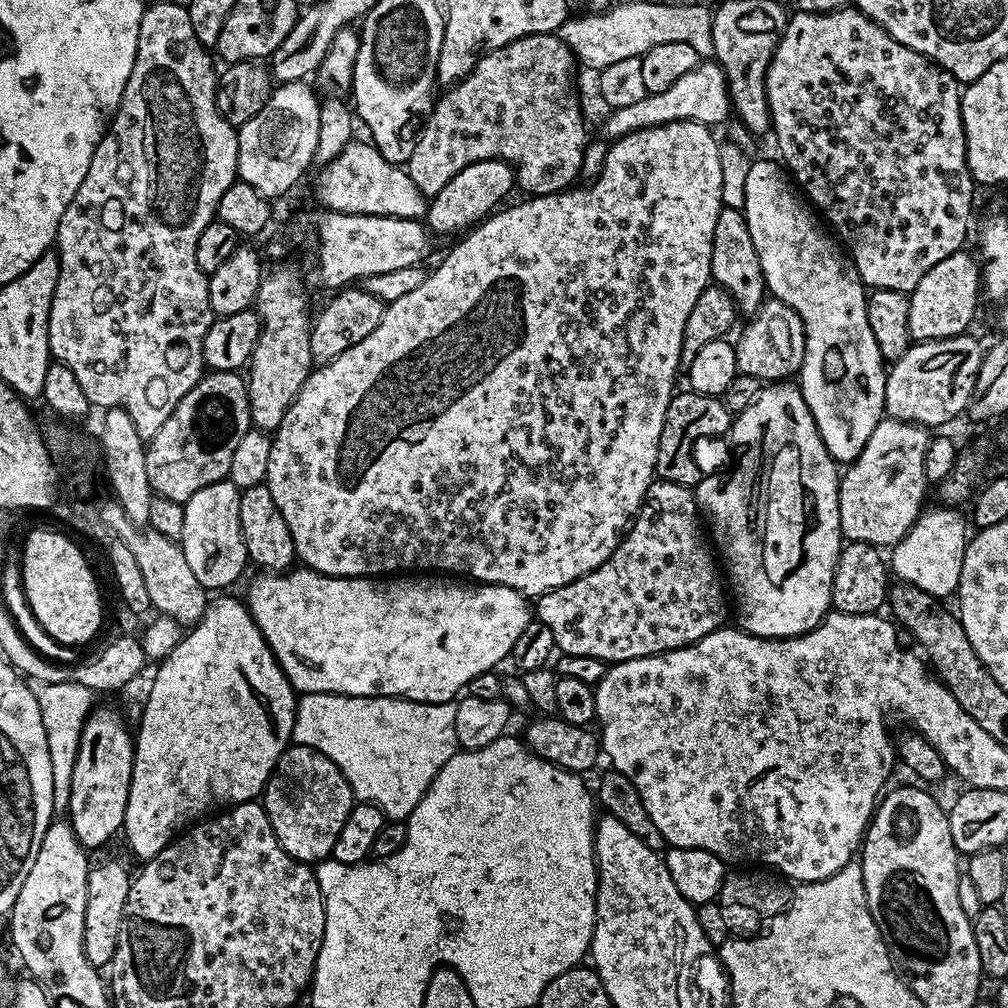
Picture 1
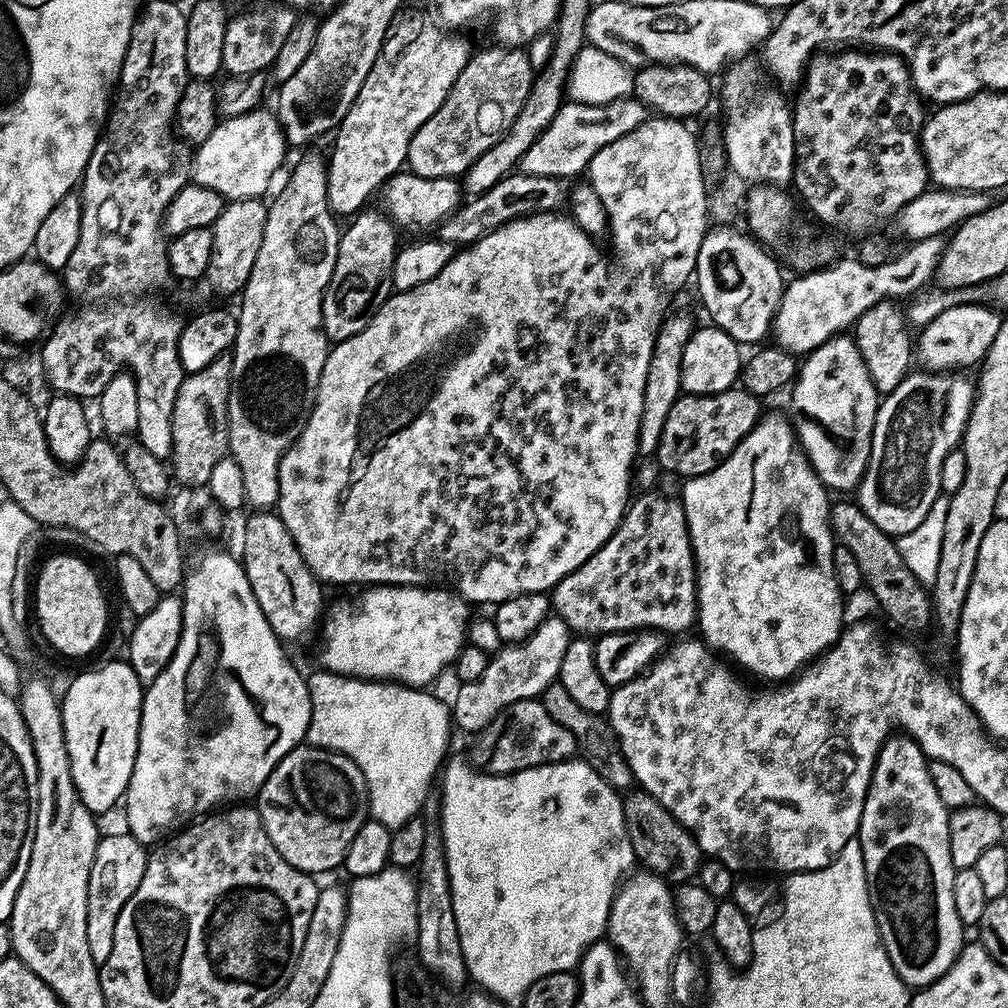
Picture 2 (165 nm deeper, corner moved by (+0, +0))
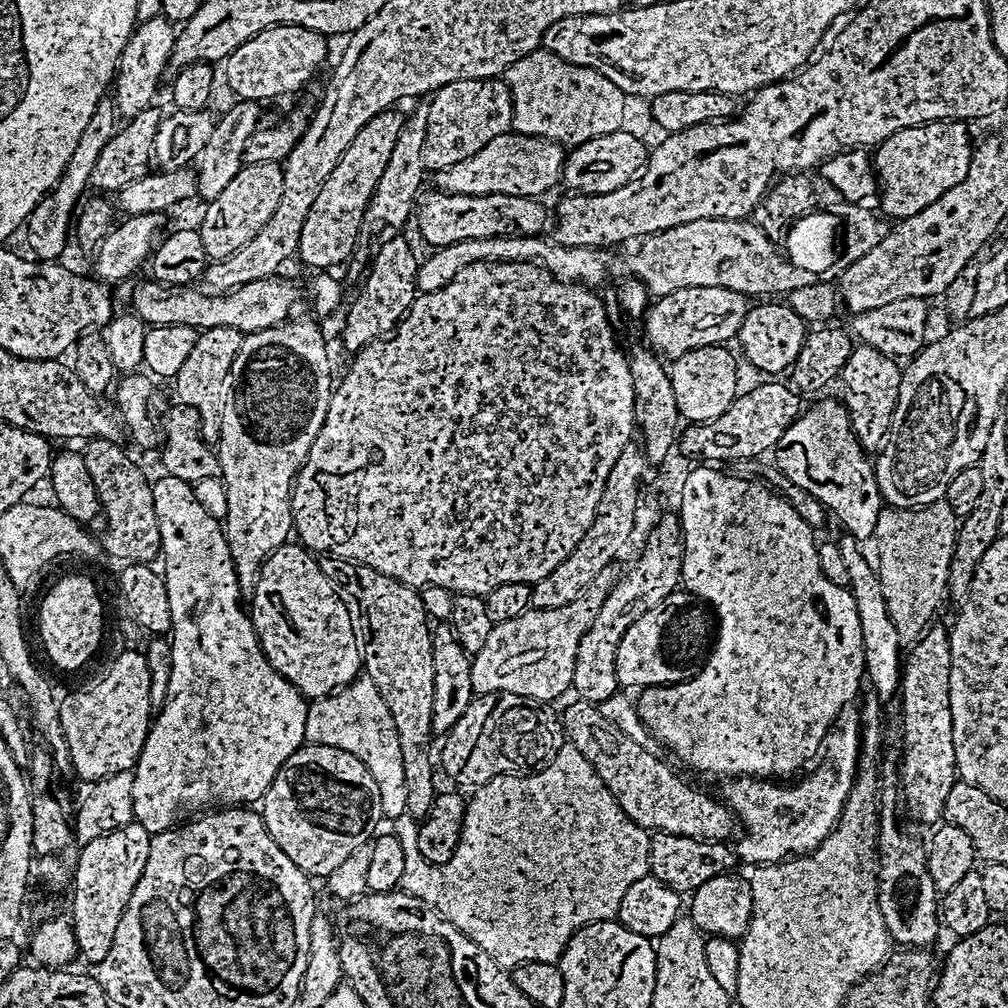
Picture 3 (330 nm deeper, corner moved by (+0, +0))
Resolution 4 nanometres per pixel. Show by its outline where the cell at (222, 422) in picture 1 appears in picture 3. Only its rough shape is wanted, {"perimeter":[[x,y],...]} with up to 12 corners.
{"perimeter":[[205,328],[174,378],[179,403],[219,441],[245,333]]}

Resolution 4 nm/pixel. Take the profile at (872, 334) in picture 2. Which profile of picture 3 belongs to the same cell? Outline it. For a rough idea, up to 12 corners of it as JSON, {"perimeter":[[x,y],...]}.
{"perimeter":[[860,342],[842,403],[865,453],[884,447],[902,368]]}

